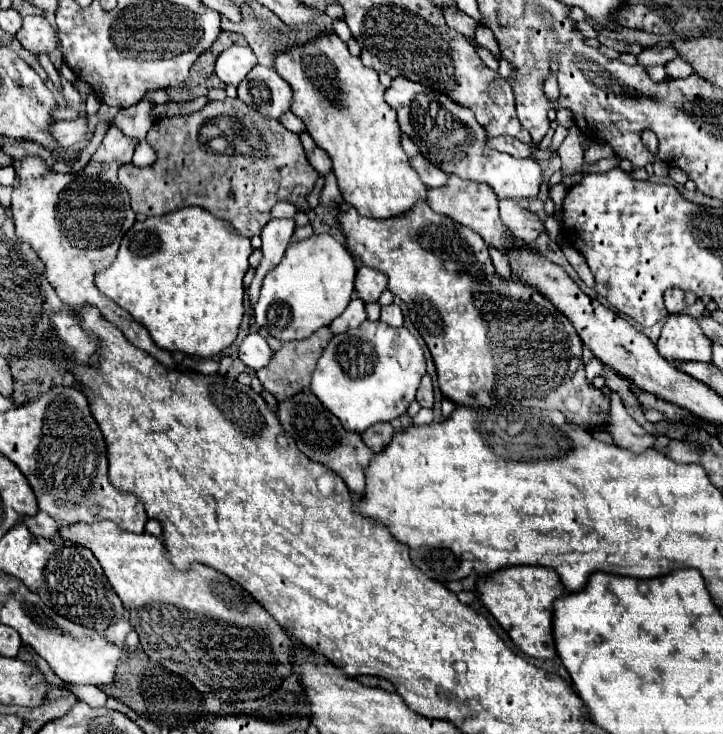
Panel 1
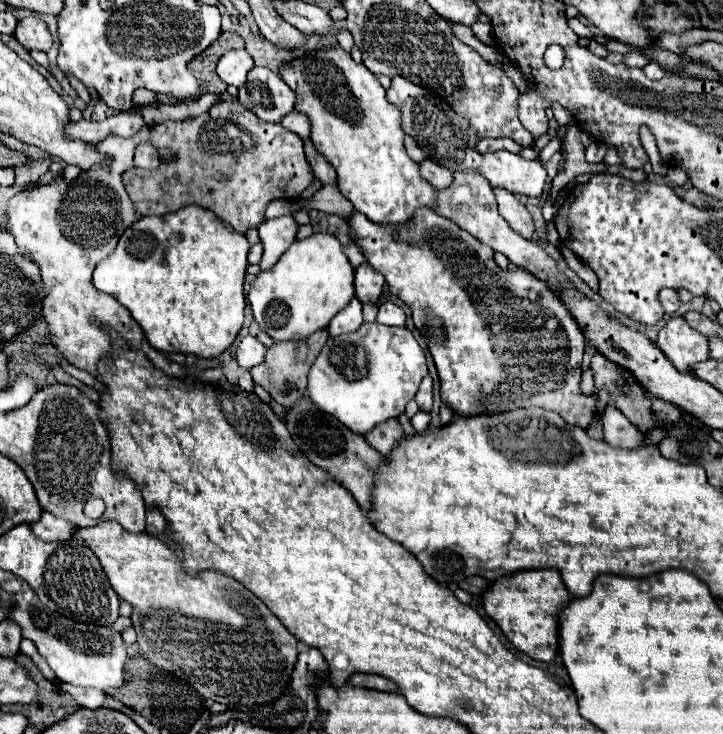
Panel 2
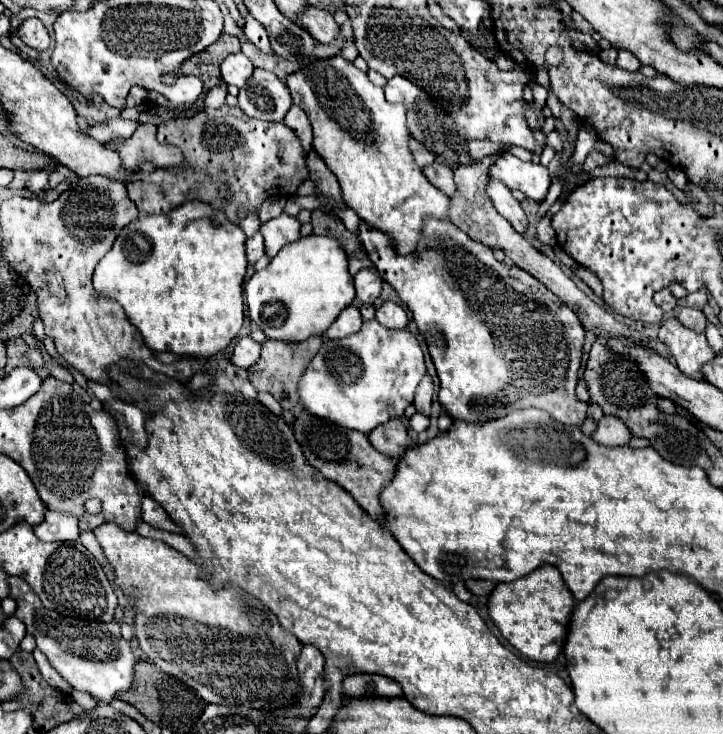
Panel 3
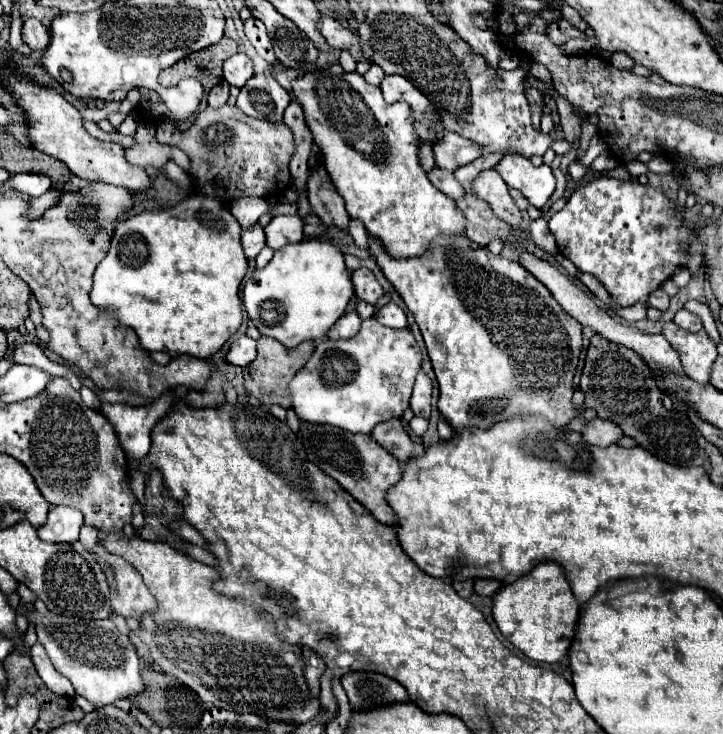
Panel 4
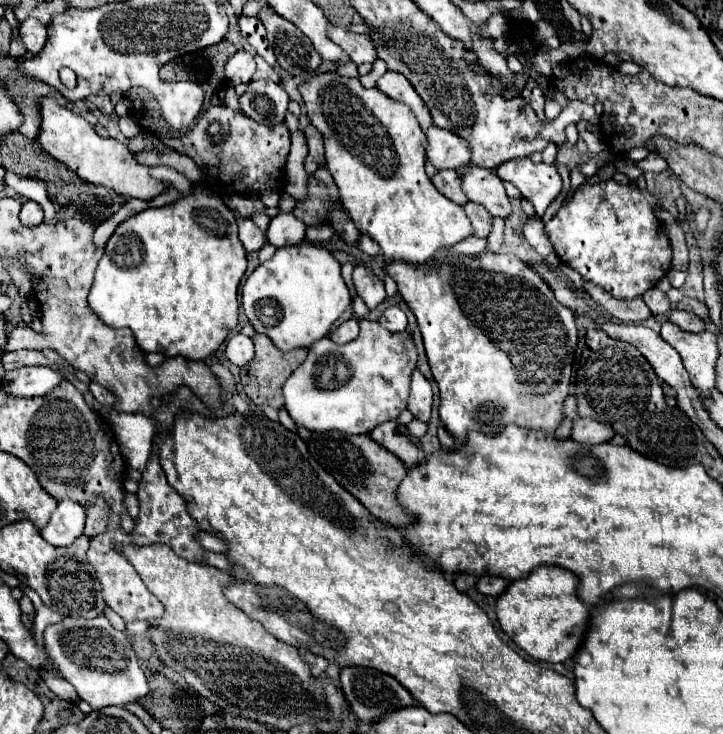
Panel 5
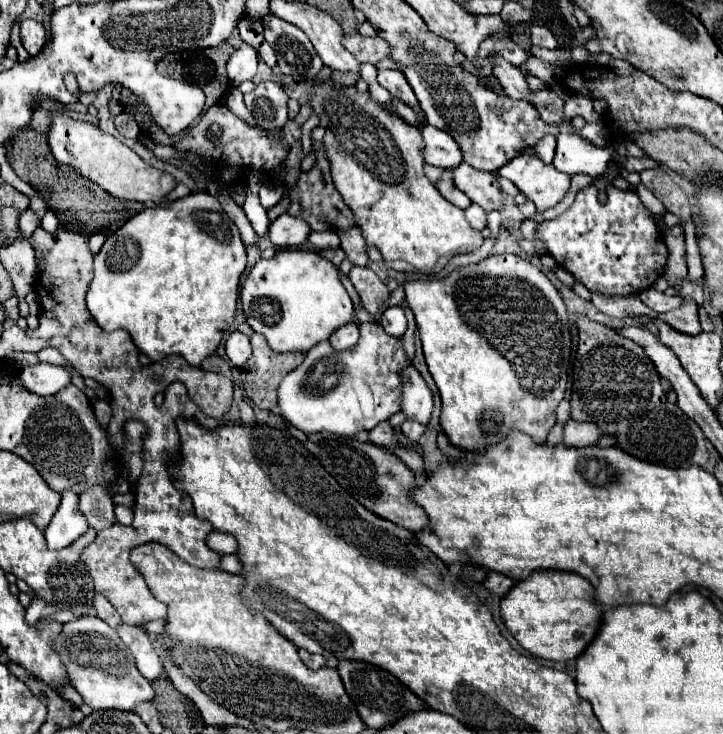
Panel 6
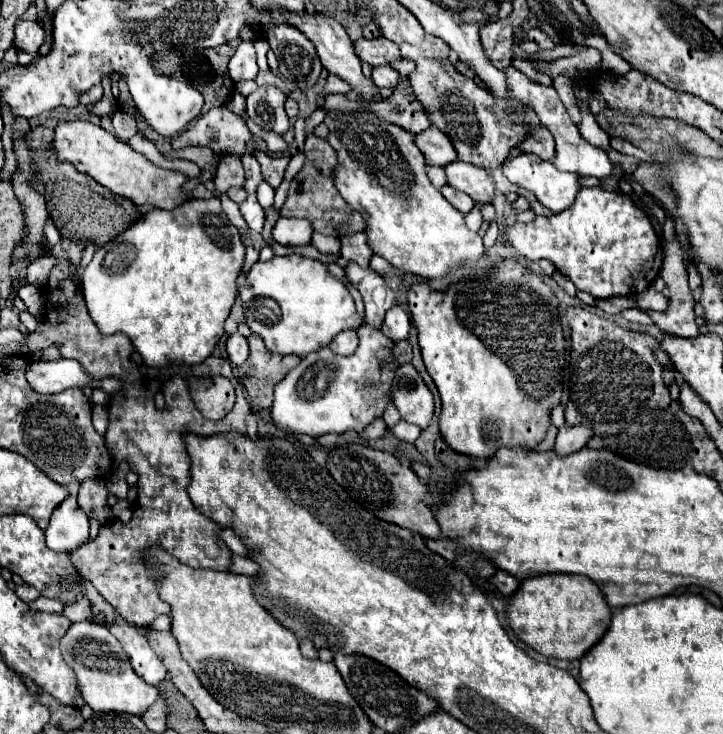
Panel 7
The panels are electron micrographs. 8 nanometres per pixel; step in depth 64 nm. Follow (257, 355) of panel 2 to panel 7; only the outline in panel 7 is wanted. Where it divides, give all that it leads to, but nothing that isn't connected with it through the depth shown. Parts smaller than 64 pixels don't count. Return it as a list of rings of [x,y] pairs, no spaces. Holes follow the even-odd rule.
[[[238,332],[232,334],[232,336],[226,340],[226,352],[228,352],[228,358],[230,358],[236,366],[244,364],[246,358],[248,358],[248,354],[250,354],[246,338],[244,338],[242,334],[238,334]]]

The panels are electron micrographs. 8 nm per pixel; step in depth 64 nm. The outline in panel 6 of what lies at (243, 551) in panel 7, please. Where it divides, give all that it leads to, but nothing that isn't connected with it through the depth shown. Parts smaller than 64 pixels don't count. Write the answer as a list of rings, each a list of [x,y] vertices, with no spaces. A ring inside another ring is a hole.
[[[214,530],[208,534],[208,548],[212,548],[218,554],[236,554],[238,544],[232,534],[224,534],[224,532]]]

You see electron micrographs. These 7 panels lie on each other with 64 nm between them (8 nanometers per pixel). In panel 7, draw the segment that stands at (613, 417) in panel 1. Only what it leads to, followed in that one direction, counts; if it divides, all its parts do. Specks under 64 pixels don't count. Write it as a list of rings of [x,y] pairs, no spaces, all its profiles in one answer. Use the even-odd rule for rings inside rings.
[[[564,424],[558,432],[558,438],[556,438],[556,446],[554,450],[560,454],[560,456],[566,456],[570,452],[576,452],[576,450],[582,450],[588,440],[592,438],[592,430],[588,426],[570,426],[570,424]]]

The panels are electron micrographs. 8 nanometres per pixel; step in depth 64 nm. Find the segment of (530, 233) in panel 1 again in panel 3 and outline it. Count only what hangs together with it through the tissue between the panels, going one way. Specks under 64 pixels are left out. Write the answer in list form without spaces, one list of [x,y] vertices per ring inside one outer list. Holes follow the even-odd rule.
[[[490,178],[488,180],[488,196],[492,198],[498,214],[504,216],[514,226],[516,232],[524,234],[528,228],[528,216],[524,214],[520,202],[512,196],[512,192],[504,184],[500,184],[500,180]]]

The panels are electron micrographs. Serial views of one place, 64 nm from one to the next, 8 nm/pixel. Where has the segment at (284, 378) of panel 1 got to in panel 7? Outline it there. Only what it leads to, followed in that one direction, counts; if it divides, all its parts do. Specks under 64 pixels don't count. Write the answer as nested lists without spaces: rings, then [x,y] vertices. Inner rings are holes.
[[[252,334],[248,344],[250,356],[242,366],[238,366],[238,378],[254,404],[270,408],[274,400],[274,386],[300,364],[300,358],[294,354],[278,356],[270,352],[258,334]]]

